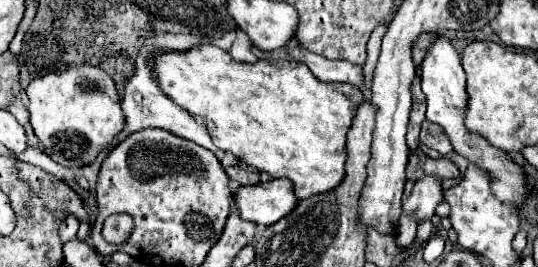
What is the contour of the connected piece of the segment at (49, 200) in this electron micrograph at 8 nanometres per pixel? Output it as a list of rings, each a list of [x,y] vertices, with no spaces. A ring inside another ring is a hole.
[[[18,162],[18,178],[28,180],[30,190],[42,198],[42,204],[50,210],[50,212],[66,212],[78,218],[80,222],[80,230],[78,236],[84,240],[90,232],[90,222],[88,222],[88,212],[82,204],[82,200],[76,196],[76,192],[72,188],[68,188],[64,182],[60,182],[56,176],[34,168],[26,162]]]

